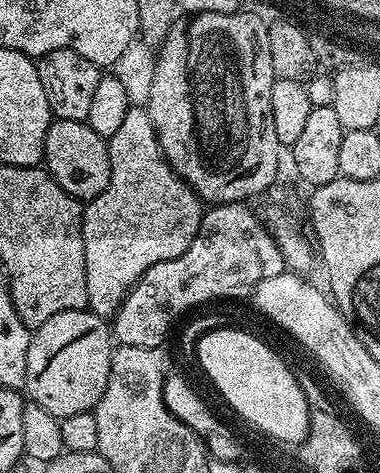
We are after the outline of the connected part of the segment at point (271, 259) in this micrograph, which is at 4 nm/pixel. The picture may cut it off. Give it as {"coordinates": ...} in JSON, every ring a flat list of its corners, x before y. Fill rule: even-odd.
{"coordinates":[[246,202,220,203,204,210,199,231,193,237,189,249,181,253,181,257,173,257,169,261,157,261,157,265,149,265,127,296,121,301,113,316,113,339,116,344,125,347,162,348,167,339,167,330,178,315,186,316,190,307,198,303,207,303,210,299,235,299,238,295,250,296,255,286,265,277,277,277,284,271,281,249,267,232,260,216,251,212]]}

